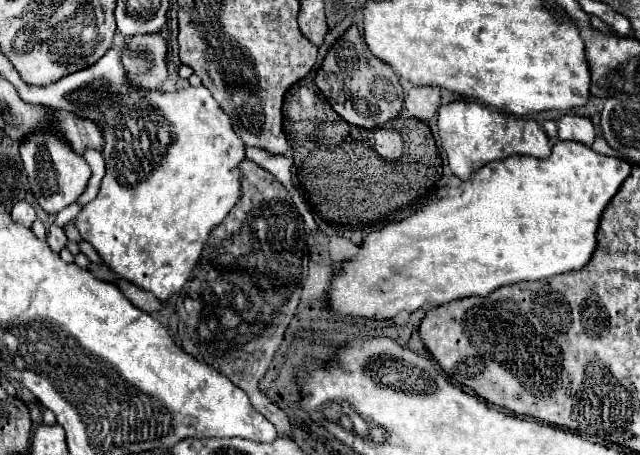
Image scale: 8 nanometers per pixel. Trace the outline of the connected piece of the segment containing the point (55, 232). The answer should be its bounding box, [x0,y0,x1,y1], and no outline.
[46,223,66,253]

